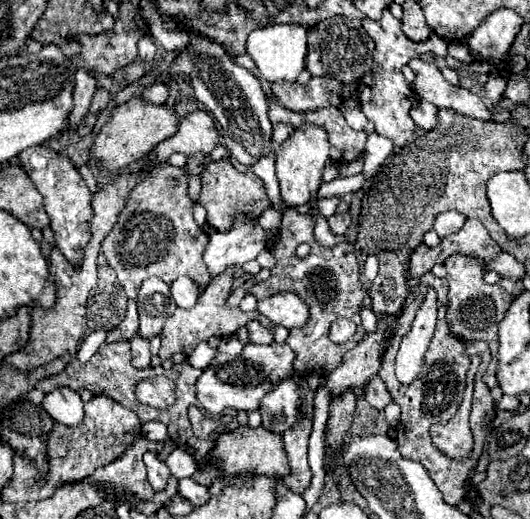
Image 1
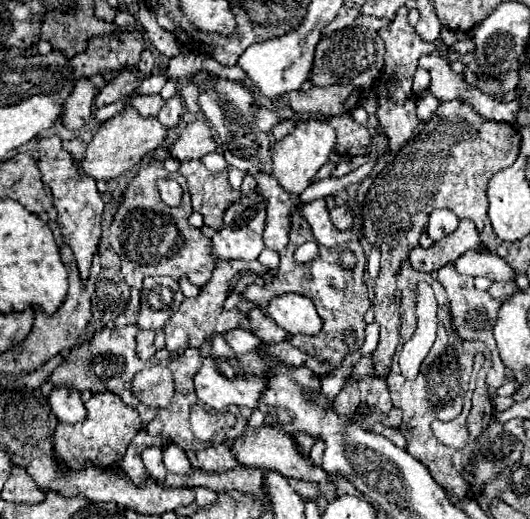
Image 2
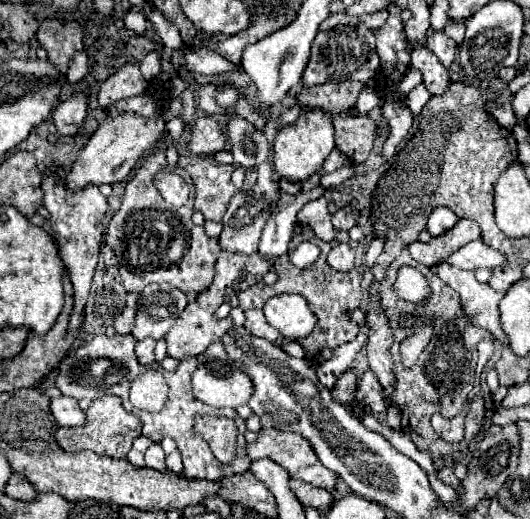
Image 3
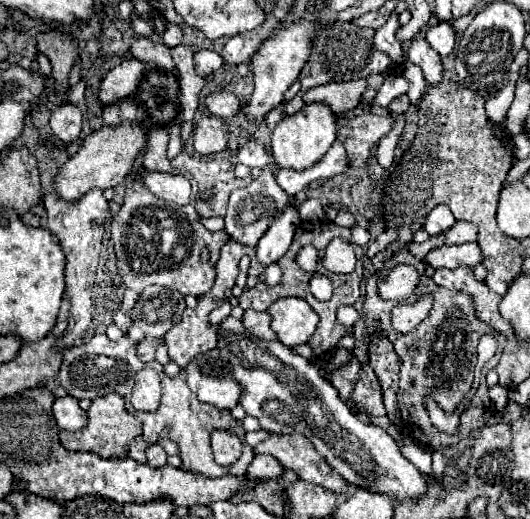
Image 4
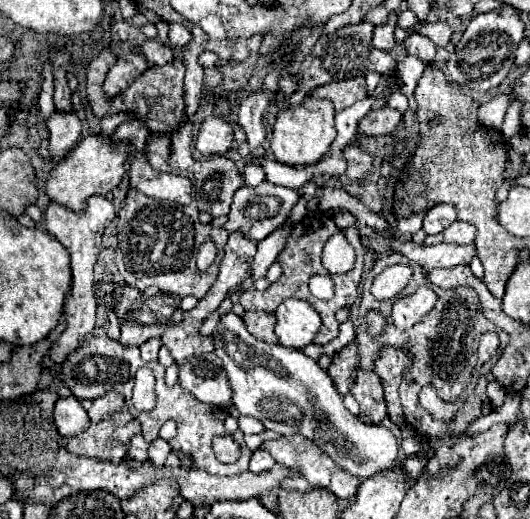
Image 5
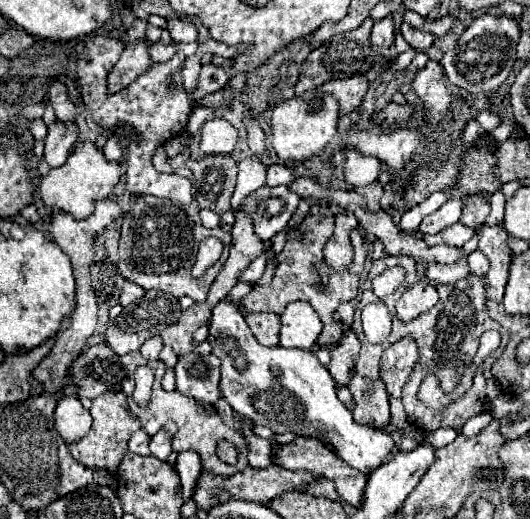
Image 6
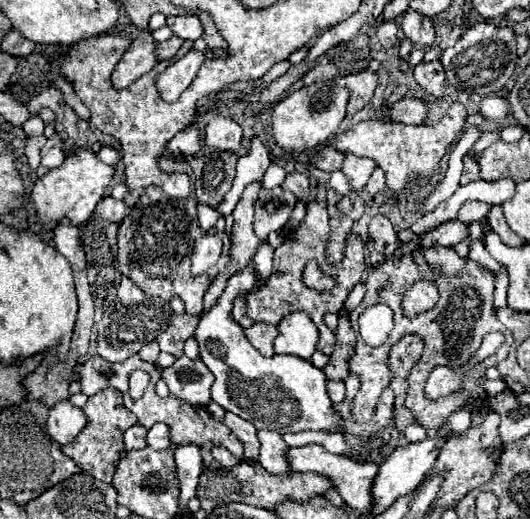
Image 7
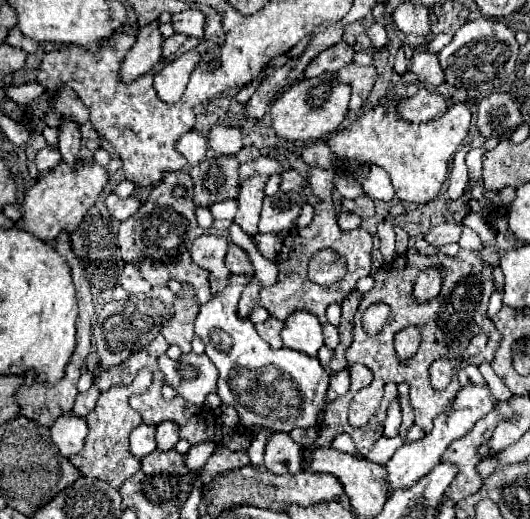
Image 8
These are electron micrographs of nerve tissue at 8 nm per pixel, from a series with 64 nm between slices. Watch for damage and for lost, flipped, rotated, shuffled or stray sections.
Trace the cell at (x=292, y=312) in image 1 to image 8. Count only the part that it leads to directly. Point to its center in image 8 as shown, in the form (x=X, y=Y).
(x=303, y=332)

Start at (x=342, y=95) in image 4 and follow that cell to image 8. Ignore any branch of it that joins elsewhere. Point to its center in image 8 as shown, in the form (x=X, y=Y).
(x=362, y=79)

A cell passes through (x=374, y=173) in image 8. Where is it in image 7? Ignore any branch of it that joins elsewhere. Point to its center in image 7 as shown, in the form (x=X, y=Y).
(x=376, y=185)

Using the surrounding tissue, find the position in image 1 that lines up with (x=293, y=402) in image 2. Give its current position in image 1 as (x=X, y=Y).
(x=287, y=404)

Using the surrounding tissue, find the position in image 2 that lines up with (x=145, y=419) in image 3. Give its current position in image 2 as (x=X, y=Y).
(x=145, y=416)

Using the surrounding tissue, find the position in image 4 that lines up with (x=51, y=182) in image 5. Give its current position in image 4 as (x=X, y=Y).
(x=51, y=182)

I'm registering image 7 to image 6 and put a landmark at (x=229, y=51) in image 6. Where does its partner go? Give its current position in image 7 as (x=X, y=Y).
(x=232, y=50)

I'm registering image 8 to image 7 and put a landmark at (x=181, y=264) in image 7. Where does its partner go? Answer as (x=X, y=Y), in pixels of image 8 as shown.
(x=185, y=261)

